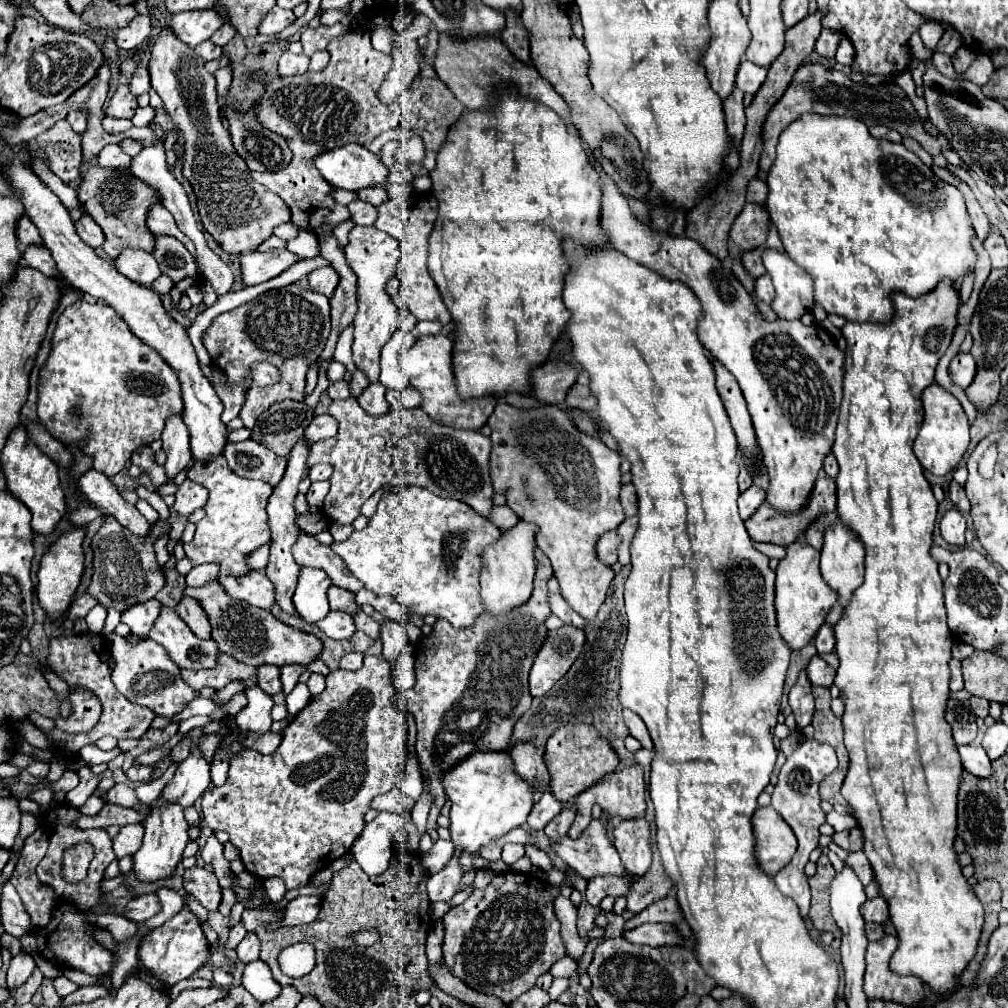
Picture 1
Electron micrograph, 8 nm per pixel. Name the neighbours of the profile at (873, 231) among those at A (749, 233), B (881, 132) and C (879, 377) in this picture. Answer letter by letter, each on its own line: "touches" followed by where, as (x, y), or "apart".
A: touches (768, 211)
B: touches (873, 135)
C: touches (907, 296)

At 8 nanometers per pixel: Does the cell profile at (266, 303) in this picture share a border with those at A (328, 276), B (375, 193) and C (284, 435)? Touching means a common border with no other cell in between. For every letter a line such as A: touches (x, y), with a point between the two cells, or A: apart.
A: touches (318, 292)
B: apart
C: touches (273, 404)

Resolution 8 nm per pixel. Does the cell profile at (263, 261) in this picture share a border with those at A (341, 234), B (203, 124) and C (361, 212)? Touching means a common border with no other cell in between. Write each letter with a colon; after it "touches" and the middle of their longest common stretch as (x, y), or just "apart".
A: apart
B: touches (247, 252)
C: apart

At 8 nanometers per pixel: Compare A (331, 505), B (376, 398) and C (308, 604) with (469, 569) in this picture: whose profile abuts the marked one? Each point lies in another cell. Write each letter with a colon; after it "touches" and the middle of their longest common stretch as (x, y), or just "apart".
A: touches (443, 496)
B: apart
C: apart

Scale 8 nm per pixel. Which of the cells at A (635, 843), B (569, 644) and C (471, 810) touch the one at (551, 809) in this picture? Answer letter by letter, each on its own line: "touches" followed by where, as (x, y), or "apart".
A: apart
B: apart
C: touches (529, 812)

